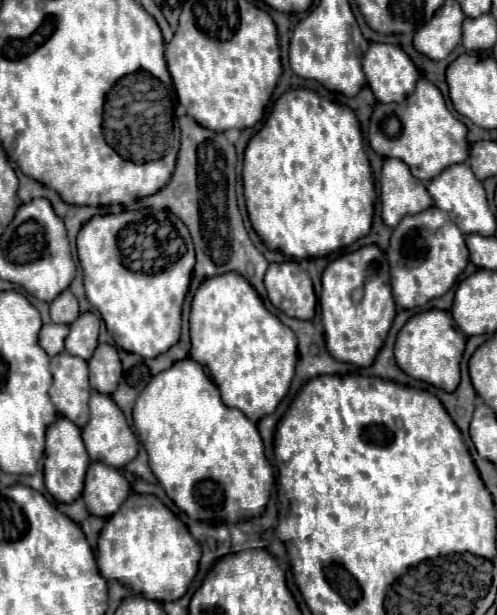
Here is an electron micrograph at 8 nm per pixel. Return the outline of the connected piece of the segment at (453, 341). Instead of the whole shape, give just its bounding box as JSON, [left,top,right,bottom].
[395,310,467,392]

